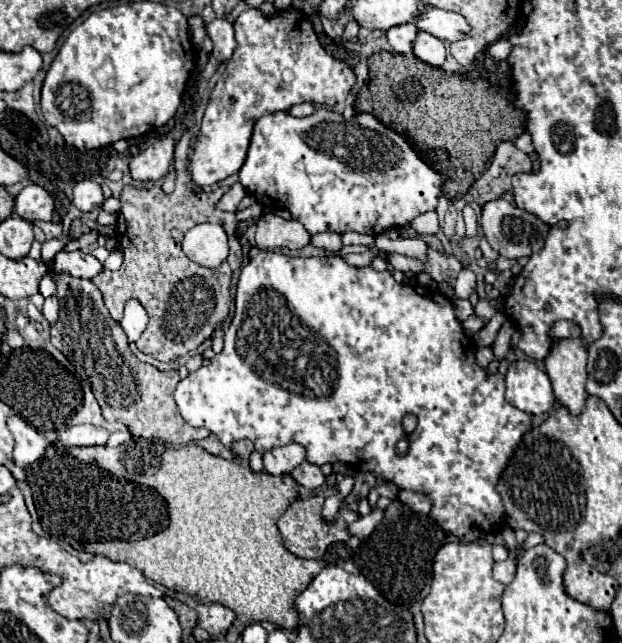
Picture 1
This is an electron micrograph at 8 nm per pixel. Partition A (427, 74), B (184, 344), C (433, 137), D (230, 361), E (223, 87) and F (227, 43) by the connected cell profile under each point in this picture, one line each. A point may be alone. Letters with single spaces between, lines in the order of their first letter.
A C
B
D
E
F

